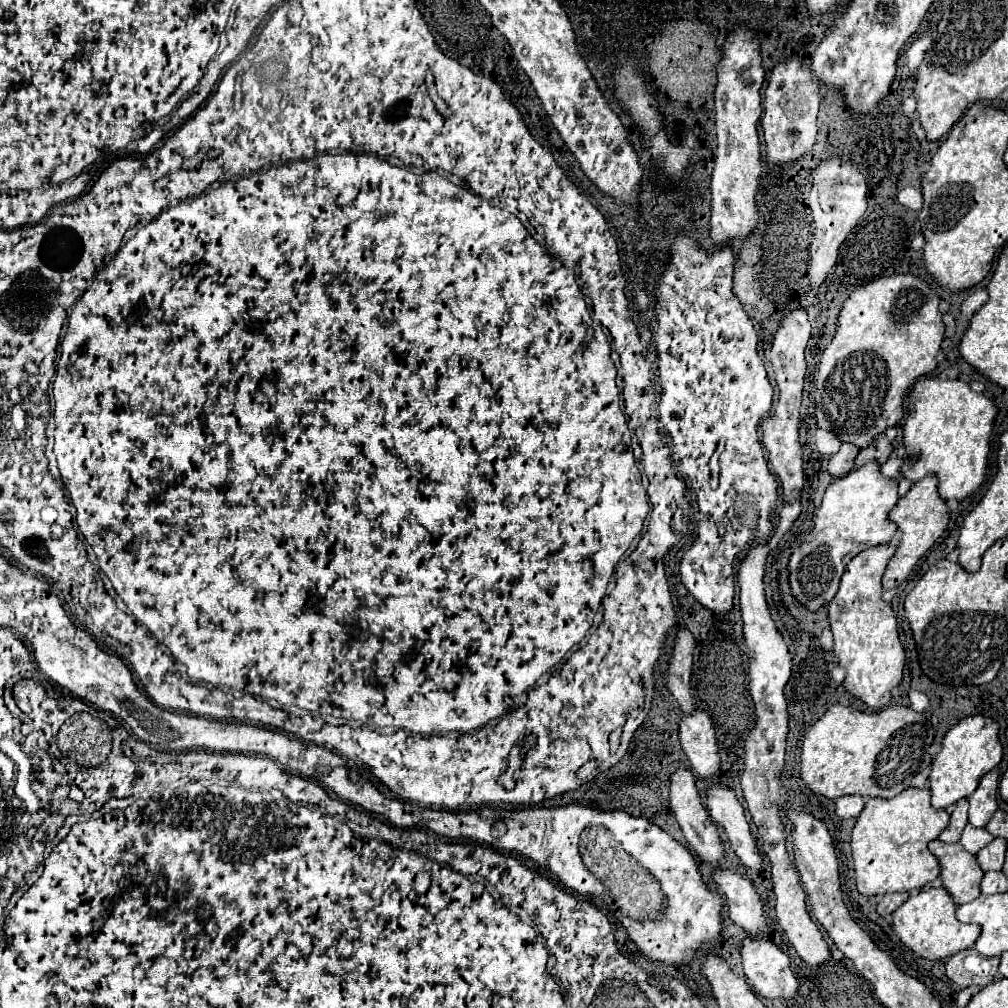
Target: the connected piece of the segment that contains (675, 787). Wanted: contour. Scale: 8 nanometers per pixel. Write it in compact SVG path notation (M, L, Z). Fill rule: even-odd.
M677 769L673 775L671 775L671 785L669 785L669 799L671 799L671 809L675 813L675 819L677 823L681 825L681 831L687 839L687 843L699 853L699 857L711 865L717 865L721 859L723 859L723 841L719 839L719 833L717 833L717 827L713 825L713 821L709 819L709 813L707 809L703 807L701 799L699 799L699 791L695 787L695 777L689 769Z

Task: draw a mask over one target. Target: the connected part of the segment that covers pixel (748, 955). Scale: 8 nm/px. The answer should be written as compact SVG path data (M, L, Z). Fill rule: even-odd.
M745 937L741 941L743 971L763 997L789 1003L797 993L797 979L789 969L789 957L771 941Z

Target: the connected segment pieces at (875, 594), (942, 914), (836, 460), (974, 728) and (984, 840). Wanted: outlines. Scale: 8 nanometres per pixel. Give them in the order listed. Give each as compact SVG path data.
M877 545L855 556L848 563L838 592L827 607L835 641L833 653L845 669L843 687L863 701L869 711L879 711L891 701L891 689L899 685L905 665L905 651L897 635L897 621L891 605L881 599L881 575L893 555L893 549L893 545Z
M943 887L935 889L923 889L917 895L911 895L895 913L893 913L893 931L899 937L899 941L909 947L913 953L917 953L923 959L947 959L963 949L973 947L973 941L977 941L977 933L981 933L979 925L967 925L957 921L955 917L955 903L947 895Z
M841 445L841 449L831 455L827 471L831 477L845 477L853 469L853 461L857 457L859 449L855 445Z
M985 715L965 717L947 731L943 739L943 747L931 763L931 775L929 775L931 805L935 809L947 809L955 805L959 799L969 797L977 789L981 777L1001 763L1003 747L999 745L997 731L999 725Z
M965 825L963 835L959 839L959 843L963 845L965 851L969 851L971 855L977 855L985 845L989 845L993 841L993 835L987 829L977 829L973 825Z

